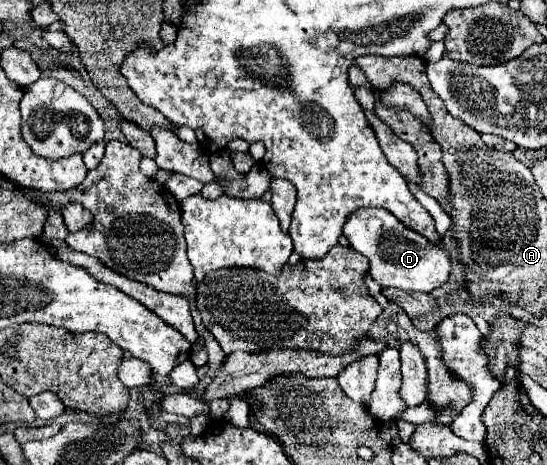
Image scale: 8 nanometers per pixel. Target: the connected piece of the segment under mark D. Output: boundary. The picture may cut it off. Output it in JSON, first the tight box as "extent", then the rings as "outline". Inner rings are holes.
{"extent":[342,208,450,292],"outline":[[[358,208],[354,210],[342,228],[342,234],[350,242],[350,248],[364,254],[370,262],[372,278],[382,286],[394,286],[400,290],[432,292],[434,288],[446,284],[450,274],[448,252],[440,244],[428,244],[428,240],[410,228],[406,228],[396,216],[386,208]]]}

